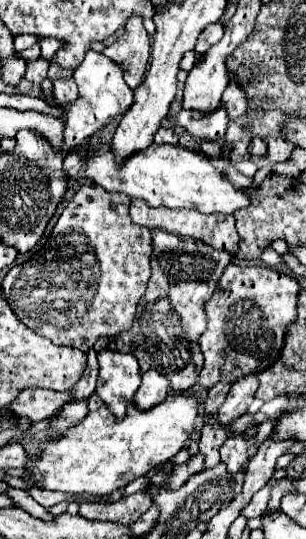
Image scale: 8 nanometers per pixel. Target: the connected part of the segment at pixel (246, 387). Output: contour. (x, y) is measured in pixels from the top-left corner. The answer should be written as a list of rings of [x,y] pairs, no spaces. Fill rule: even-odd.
[[[259,374],[257,376],[245,376],[245,380],[239,380],[237,384],[231,384],[231,390],[227,394],[225,404],[219,408],[219,424],[229,424],[237,416],[245,414],[249,404],[253,402],[253,394],[259,386]]]

